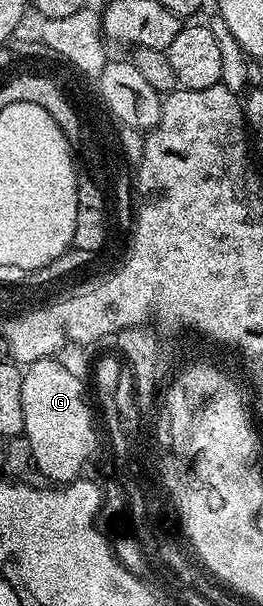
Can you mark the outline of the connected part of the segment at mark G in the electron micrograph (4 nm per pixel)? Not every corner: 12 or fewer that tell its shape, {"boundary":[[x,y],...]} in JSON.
{"boundary":[[52,358],[23,372],[23,436],[61,486],[81,471],[87,388]]}

